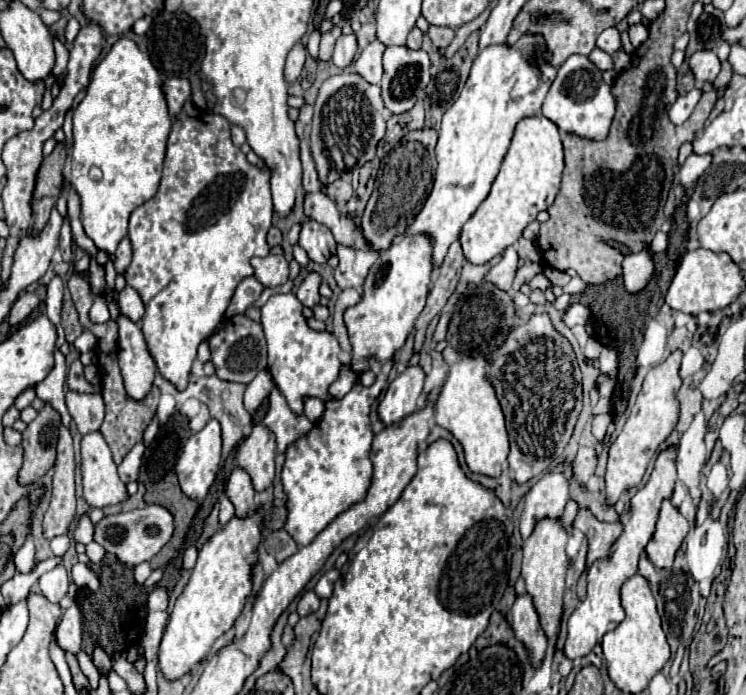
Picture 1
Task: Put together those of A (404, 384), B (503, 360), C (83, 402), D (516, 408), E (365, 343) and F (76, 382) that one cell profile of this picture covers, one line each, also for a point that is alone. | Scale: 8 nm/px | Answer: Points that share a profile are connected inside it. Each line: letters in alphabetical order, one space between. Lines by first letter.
A
B D
C
E
F

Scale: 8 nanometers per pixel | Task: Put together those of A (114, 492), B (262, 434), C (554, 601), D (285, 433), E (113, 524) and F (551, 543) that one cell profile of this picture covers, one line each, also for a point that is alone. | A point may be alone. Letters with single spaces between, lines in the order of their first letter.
A
B
C F
D
E

